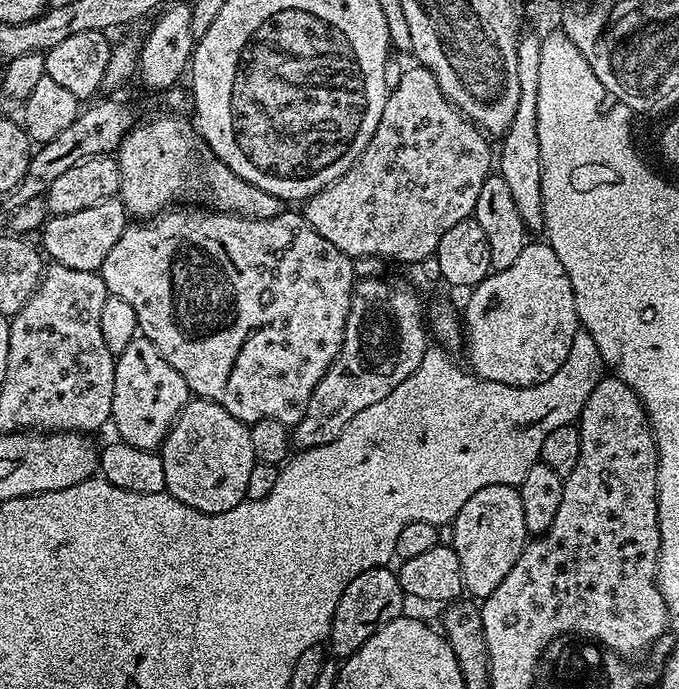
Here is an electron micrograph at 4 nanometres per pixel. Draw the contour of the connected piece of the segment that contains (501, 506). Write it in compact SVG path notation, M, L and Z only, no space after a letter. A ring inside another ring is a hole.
M510 484L486 486L478 490L478 494L474 494L470 502L462 506L462 510L458 510L456 519L451 524L454 530L451 548L458 554L458 562L462 562L465 593L472 598L494 594L494 590L498 590L502 583L502 578L506 578L514 562L518 562L530 539L526 530L526 518L522 518L519 491Z

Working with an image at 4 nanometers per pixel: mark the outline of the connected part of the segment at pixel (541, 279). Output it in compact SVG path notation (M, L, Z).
M546 242L525 244L522 254L518 254L511 266L489 271L484 281L471 289L467 296L464 312L462 308L462 328L466 333L471 371L481 380L502 382L515 388L529 388L546 382L546 378L566 362L566 354L570 354L570 346L574 346L574 334L581 331L570 278L566 278L562 261Z

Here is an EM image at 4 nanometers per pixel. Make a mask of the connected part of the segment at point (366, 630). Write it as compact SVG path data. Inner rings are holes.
M385 566L366 570L358 574L358 578L354 578L346 590L342 590L342 598L338 598L338 606L334 606L334 618L327 639L327 643L332 644L334 655L339 658L353 656L362 642L366 642L366 638L374 638L374 634L378 634L386 622L398 618L405 611L406 597L400 585L400 577L390 569Z

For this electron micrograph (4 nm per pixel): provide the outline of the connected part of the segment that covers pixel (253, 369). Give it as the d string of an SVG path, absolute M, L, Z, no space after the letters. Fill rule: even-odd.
M173 206L163 212L158 213L151 218L141 219L139 222L129 223L124 229L122 238L118 238L118 242L114 242L110 254L106 254L106 262L102 262L99 274L106 282L109 296L117 296L118 298L126 298L126 302L134 310L134 314L138 317L138 326L140 327L139 335L145 336L150 342L154 342L154 346L158 346L158 354L162 354L162 358L166 358L166 362L170 362L170 366L174 366L174 370L178 370L178 374L182 374L182 378L186 378L186 386L189 393L193 397L209 400L218 406L222 406L222 410L230 410L230 414L234 414L234 418L238 418L244 424L251 426L254 422L262 422L262 418L274 418L274 422L282 422L289 426L295 426L302 418L302 414L306 414L306 402L310 402L310 394L314 394L314 386L318 386L318 382L322 382L322 374L326 374L326 370L334 362L334 358L340 353L340 347L344 341L344 331L346 330L346 318L350 314L350 298L352 297L352 287L355 286L358 279L358 273L352 269L354 264L353 257L342 254L342 250L338 250L338 246L330 246L330 242L326 242L326 238L322 238L322 234L318 234L318 230L314 230L306 221L299 211L291 212L285 210L279 212L277 216L272 218L262 218L261 220L251 220L245 216L237 216L230 212L218 212L215 210L205 210L200 206L192 206L196 208L180 208L184 206Z

